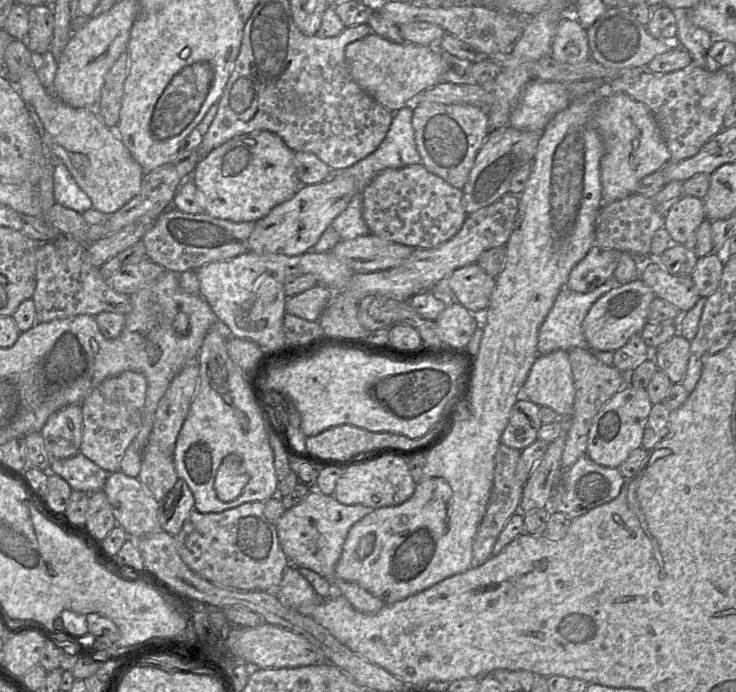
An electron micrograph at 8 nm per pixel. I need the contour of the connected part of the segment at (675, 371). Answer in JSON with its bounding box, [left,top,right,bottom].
[652,333,690,384]

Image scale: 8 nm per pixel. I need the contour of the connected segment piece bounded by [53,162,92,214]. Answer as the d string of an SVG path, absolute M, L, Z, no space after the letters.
M56 162L53 174L53 195L56 204L77 213L92 209L88 196L79 188L76 181L61 162Z

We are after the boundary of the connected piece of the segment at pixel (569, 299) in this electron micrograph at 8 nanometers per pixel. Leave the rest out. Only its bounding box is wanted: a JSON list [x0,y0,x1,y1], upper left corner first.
[537,277,623,365]

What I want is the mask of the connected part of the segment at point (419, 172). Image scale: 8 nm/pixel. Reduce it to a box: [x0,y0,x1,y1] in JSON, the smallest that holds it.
[362,163,467,249]

